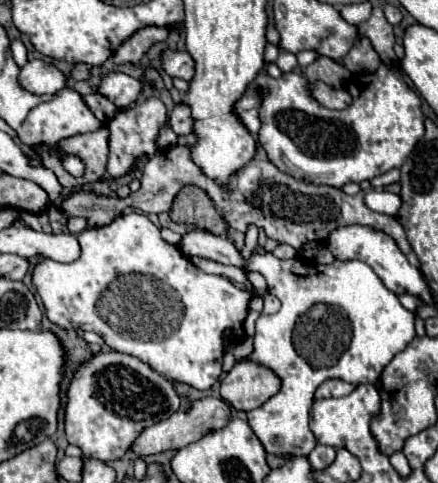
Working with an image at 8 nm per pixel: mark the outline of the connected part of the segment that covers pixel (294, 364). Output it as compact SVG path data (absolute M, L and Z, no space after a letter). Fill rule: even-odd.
M191 229L181 235L179 249L187 257L199 255L223 265L259 271L267 279L269 293L281 301L279 313L257 319L255 351L247 357L271 367L281 379L281 391L259 409L247 413L249 425L265 451L277 457L309 455L317 445L309 429L309 411L313 395L323 381L337 377L355 385L375 383L389 359L415 339L413 313L399 303L397 295L363 261L335 259L331 265L311 265L299 257L283 261L273 253L253 253L249 263L245 263L227 237L217 237L203 229ZM319 299L335 299L335 305Z

